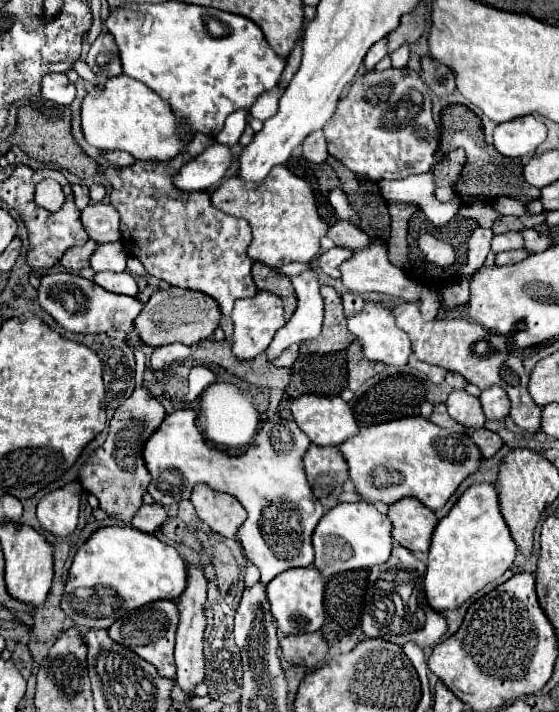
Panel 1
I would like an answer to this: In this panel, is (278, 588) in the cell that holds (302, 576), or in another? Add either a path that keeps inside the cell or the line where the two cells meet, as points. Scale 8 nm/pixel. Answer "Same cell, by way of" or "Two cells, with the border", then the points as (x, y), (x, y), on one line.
Same cell, by way of (290, 585)

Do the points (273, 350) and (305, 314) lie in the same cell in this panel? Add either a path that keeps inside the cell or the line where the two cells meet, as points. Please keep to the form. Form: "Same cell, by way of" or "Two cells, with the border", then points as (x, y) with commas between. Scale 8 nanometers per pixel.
Same cell, by way of (291, 332)

